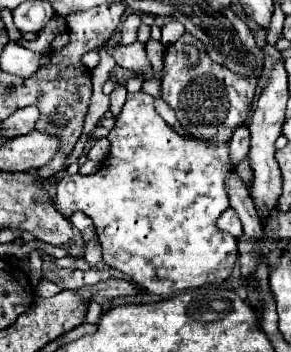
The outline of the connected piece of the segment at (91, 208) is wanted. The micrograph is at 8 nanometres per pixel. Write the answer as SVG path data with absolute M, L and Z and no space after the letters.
M137 91L137 93L127 93L127 103L121 111L121 115L117 117L115 121L115 127L109 131L107 139L111 141L111 153L109 157L101 163L99 171L97 173L91 173L91 175L63 175L63 179L59 181L57 185L57 199L55 199L55 207L59 209L59 213L63 217L71 217L75 211L81 211L85 213L87 217L93 219L93 225L97 229L97 237L99 237L99 243L101 243L101 249L103 249L103 261L113 267L113 269L119 269L123 271L125 275L129 275L137 285L145 287L149 293L155 293L155 295L161 295L161 297L167 297L175 291L185 291L185 289L195 289L195 287L201 287L201 285L209 285L209 283L223 283L231 271L233 271L233 265L237 261L237 239L229 233L223 233L221 229L217 229L217 219L219 215L229 207L229 197L227 197L227 189L225 189L225 179L229 175L229 147L227 145L213 145L209 141L203 141L203 139L185 139L181 135L175 133L173 127L169 127L163 117L159 117L159 113L155 111L155 105L153 105L153 97L143 93L143 91Z

